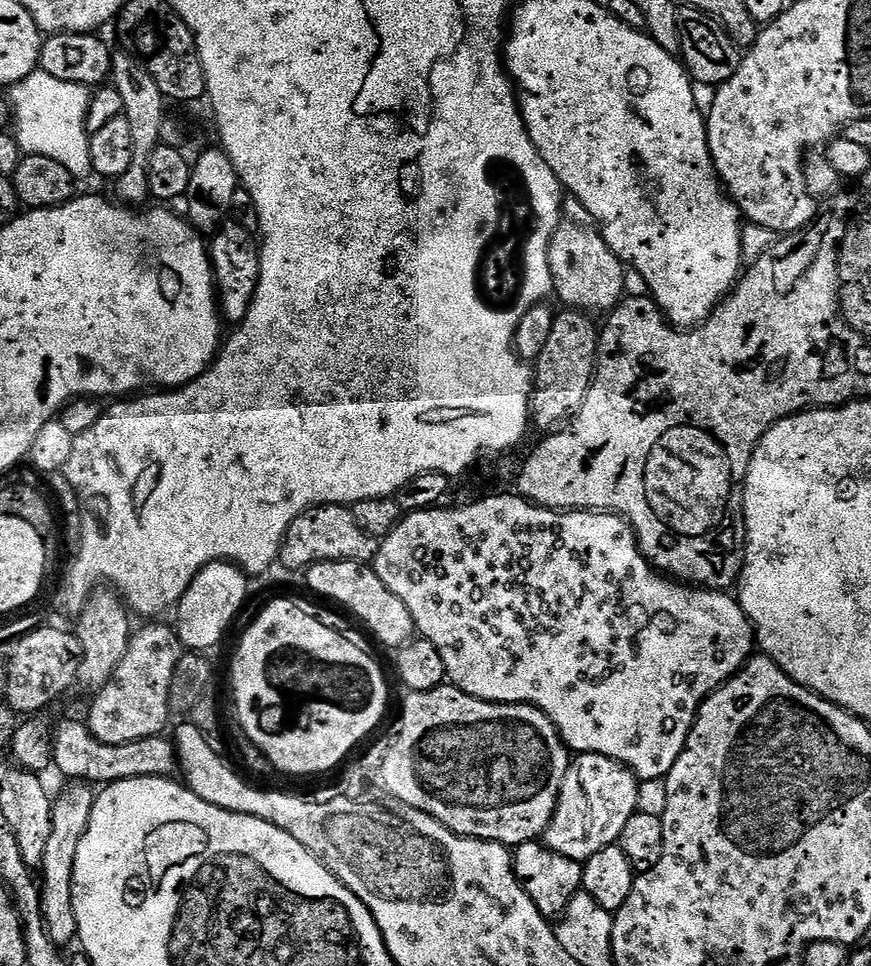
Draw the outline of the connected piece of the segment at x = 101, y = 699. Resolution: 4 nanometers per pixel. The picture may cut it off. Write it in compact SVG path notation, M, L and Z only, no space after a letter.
M148 622L145 628L137 627L133 631L126 654L122 662L118 662L118 670L114 670L104 689L91 697L92 705L88 708L86 723L98 742L138 742L165 731L163 728L170 717L170 682L186 649L180 643L175 627L168 625L167 628L160 623L164 622Z

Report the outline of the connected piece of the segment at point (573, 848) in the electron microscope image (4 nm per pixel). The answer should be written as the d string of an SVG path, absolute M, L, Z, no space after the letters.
M579 753L569 763L566 778L562 778L560 797L556 803L552 821L544 830L542 843L566 858L574 858L581 862L589 860L591 856L598 854L598 850L619 841L622 830L626 827L626 822L630 822L630 818L637 811L636 802L639 789L640 784L636 776L625 764L619 764L618 761L606 758L602 754Z

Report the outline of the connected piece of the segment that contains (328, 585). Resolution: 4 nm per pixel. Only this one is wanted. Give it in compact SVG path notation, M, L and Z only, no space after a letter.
M335 560L313 564L307 569L306 576L310 591L353 612L372 631L372 636L378 643L385 644L391 650L399 650L413 639L415 624L409 611L402 606L402 598L394 598L394 594L382 586L382 578L378 578L375 567L359 564L356 560Z

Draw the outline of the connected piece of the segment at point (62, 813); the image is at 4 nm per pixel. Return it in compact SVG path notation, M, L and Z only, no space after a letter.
M72 782L67 786L69 788L52 801L52 833L38 869L42 918L50 938L57 946L65 946L77 939L72 897L74 858L78 858L78 846L82 842L82 834L86 834L86 826L90 826L90 814L97 798L93 785L87 782Z

